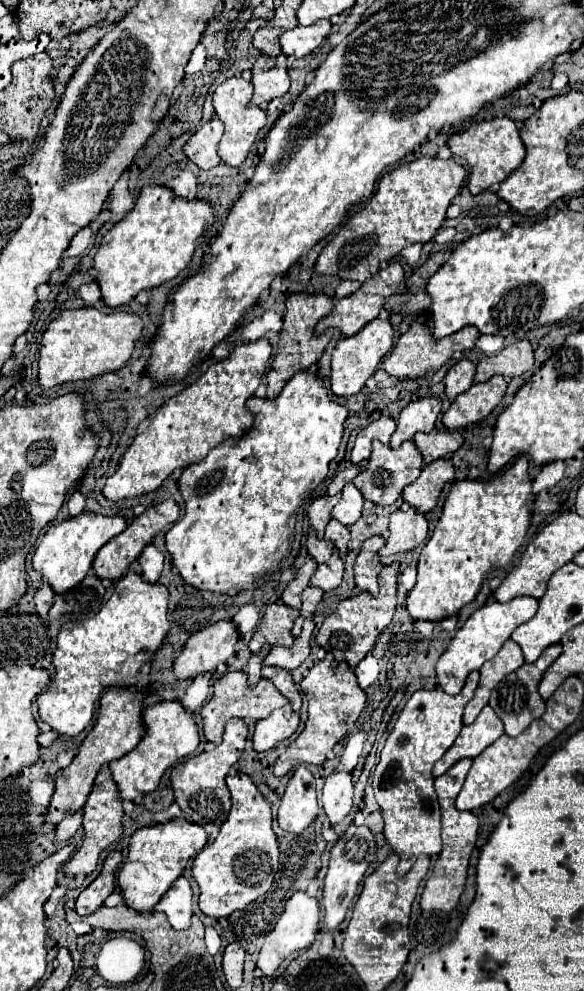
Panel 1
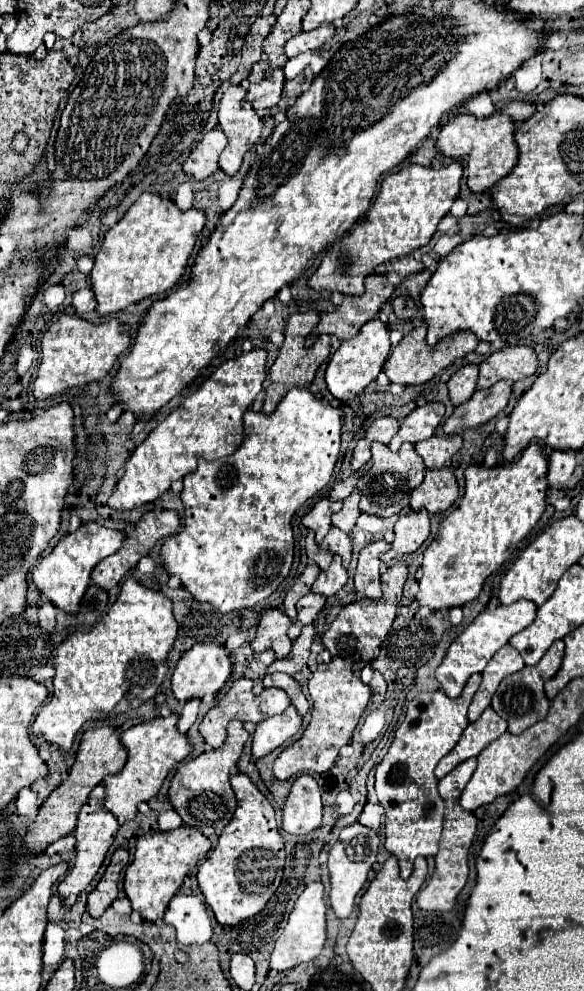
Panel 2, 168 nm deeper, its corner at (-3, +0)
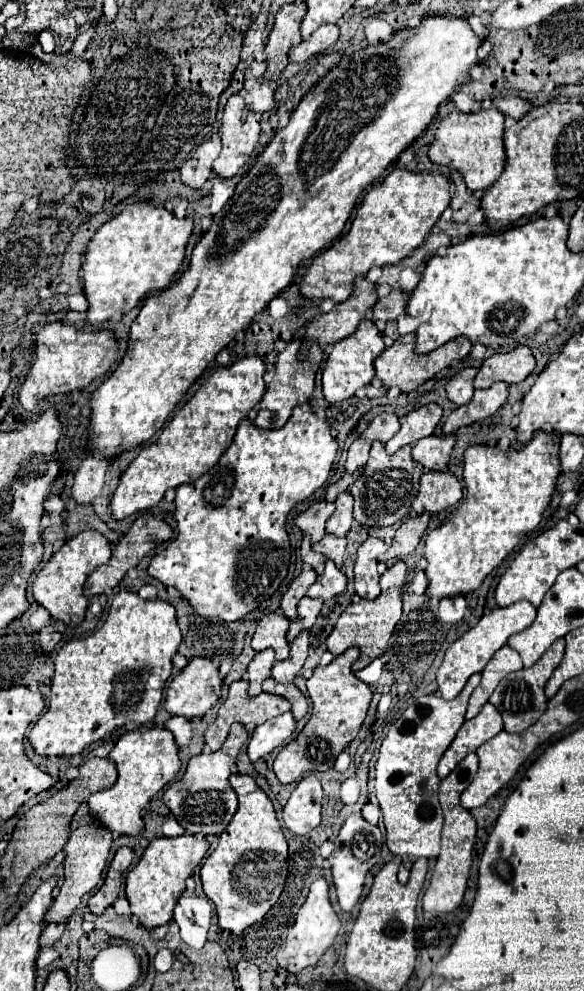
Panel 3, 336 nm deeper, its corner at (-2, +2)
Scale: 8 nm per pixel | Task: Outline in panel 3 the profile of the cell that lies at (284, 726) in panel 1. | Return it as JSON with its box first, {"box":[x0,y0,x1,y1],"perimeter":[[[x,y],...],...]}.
{"box":[248,711,296,763],"perimeter":[[[290,711],[262,723],[262,725],[258,725],[254,729],[252,737],[250,737],[250,743],[248,743],[250,761],[256,763],[264,755],[268,755],[272,749],[286,743],[292,737],[294,731],[296,731],[296,721],[294,721]]]}

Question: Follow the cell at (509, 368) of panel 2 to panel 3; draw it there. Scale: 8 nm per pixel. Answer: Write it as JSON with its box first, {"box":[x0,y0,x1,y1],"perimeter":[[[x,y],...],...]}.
{"box":[474,347,536,389],"perimeter":[[[516,347],[510,353],[498,353],[488,359],[484,359],[476,379],[474,387],[476,389],[488,389],[494,381],[504,381],[504,383],[522,383],[534,369],[536,361],[534,355],[528,347]]]}

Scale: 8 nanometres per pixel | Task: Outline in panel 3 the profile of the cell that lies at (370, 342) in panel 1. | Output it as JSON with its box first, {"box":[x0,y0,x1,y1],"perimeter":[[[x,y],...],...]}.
{"box":[322,319,384,403],"perimeter":[[[368,319],[360,321],[358,329],[334,343],[334,349],[324,365],[324,371],[322,371],[322,385],[324,385],[324,399],[328,403],[338,403],[338,401],[344,401],[348,397],[352,397],[356,393],[356,389],[368,385],[372,379],[374,379],[374,359],[384,351],[384,343],[382,343],[382,335],[380,331],[376,329],[376,325]]]}

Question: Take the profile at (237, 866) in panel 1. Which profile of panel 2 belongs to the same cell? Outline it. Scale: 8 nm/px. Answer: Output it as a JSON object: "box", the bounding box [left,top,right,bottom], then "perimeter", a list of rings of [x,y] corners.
{"box":[197,773,285,925],"perimeter":[[[245,773],[233,775],[231,787],[237,795],[235,815],[219,835],[217,847],[207,855],[197,871],[205,903],[211,907],[219,925],[239,925],[257,915],[279,887],[285,865],[283,837],[279,835],[271,803]]]}

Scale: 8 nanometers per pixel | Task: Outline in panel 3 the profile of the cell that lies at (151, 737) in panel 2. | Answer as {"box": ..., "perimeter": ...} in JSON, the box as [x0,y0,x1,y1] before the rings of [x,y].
{"box":[88,727,180,837],"perimeter":[[[152,727],[146,731],[128,731],[112,747],[108,759],[118,769],[118,781],[114,783],[114,787],[90,795],[90,799],[88,799],[90,817],[96,819],[96,823],[106,825],[108,831],[112,831],[112,833],[136,837],[144,829],[140,811],[180,771],[178,745],[174,741],[174,735],[168,729]]]}

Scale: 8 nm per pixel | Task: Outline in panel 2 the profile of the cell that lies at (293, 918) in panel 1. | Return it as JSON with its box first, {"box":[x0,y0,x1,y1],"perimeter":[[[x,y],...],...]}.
{"box":[271,883,325,971],"perimeter":[[[311,883],[307,889],[299,895],[295,901],[295,907],[287,919],[287,925],[281,933],[281,937],[275,941],[275,947],[271,951],[271,969],[273,971],[287,971],[303,961],[311,961],[319,955],[323,943],[325,943],[325,903],[323,903],[323,883]]]}

